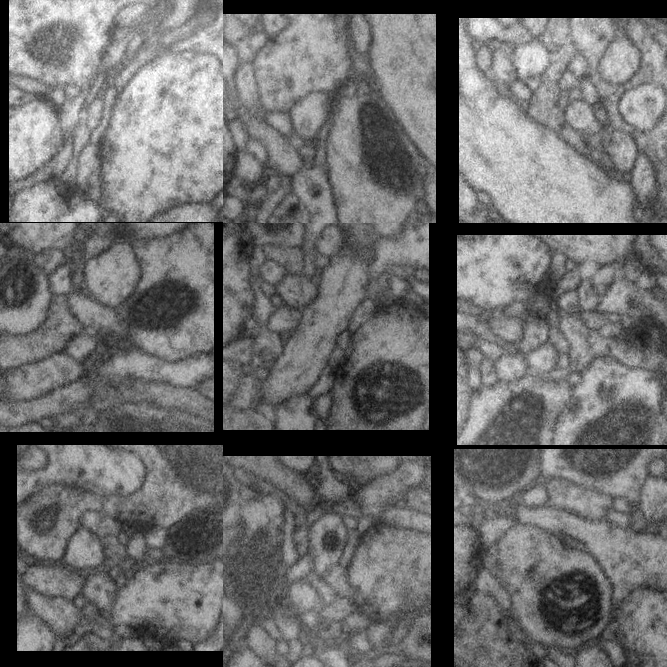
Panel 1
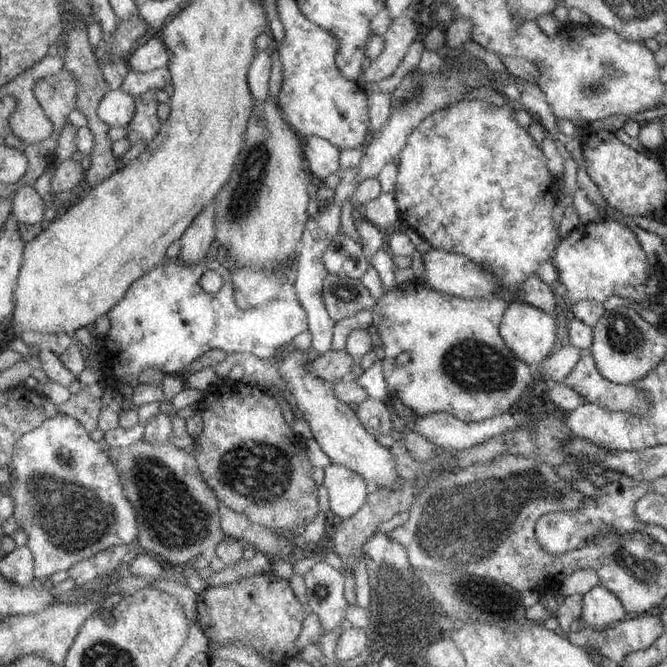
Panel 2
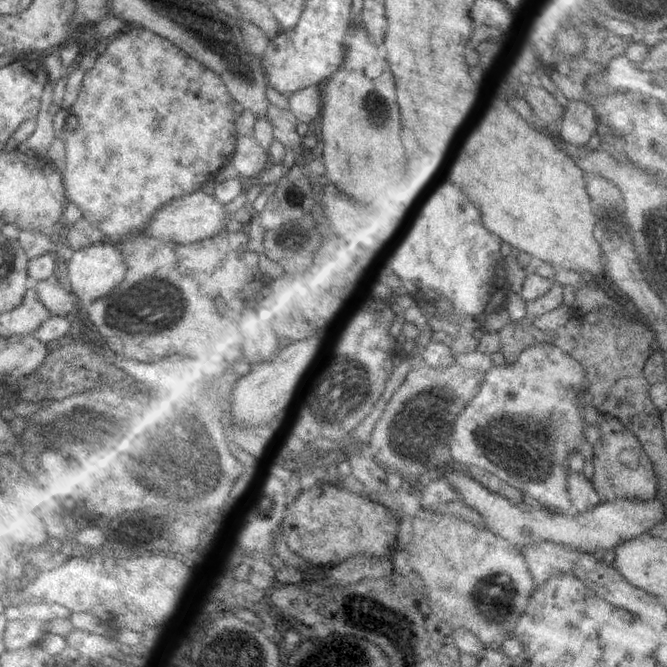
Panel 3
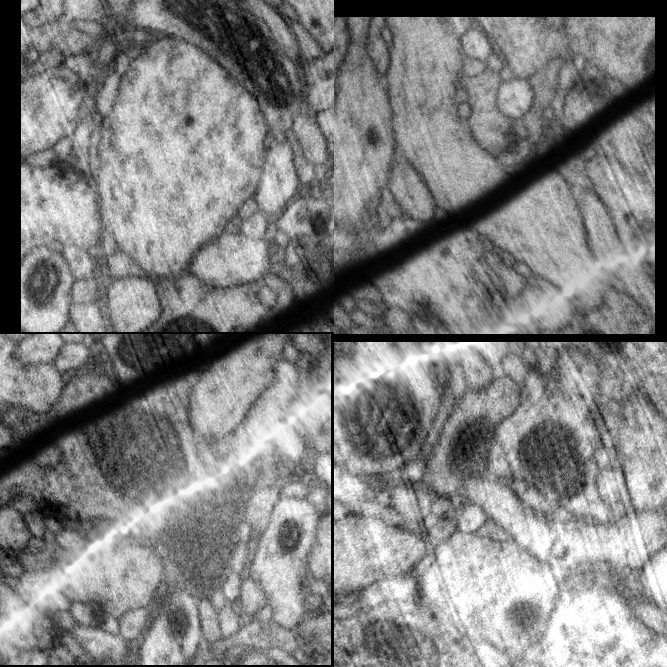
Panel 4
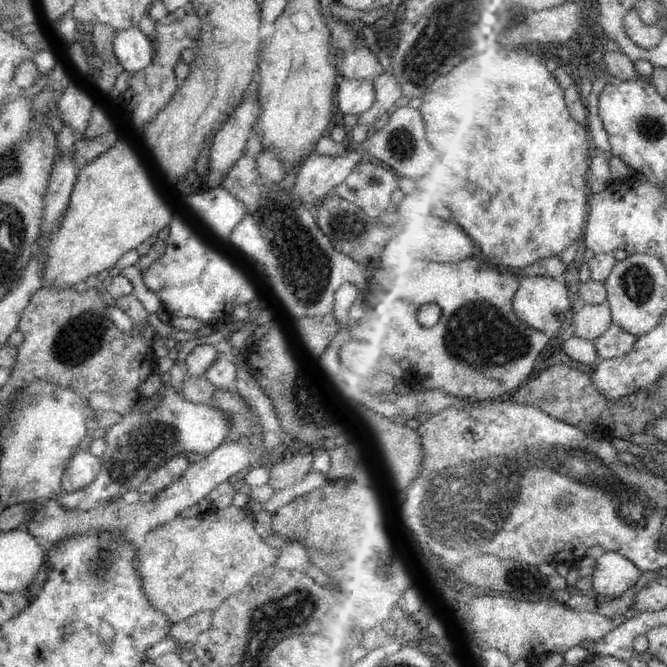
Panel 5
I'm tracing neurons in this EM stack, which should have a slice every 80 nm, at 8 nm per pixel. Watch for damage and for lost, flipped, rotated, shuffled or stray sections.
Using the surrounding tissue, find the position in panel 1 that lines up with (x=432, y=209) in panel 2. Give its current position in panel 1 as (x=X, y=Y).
(x=217, y=158)

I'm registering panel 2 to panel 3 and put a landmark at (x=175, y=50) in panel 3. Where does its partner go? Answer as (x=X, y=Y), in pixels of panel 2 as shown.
(x=455, y=109)

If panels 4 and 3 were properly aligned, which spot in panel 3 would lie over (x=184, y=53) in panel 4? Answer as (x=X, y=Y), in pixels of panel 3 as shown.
(x=146, y=41)

